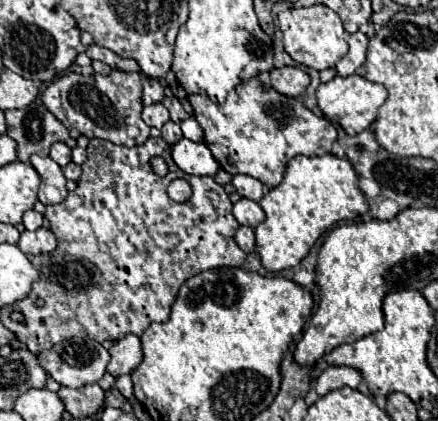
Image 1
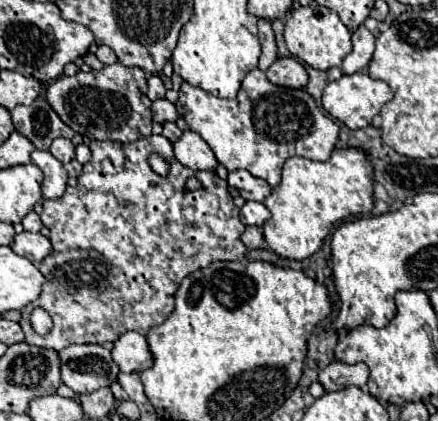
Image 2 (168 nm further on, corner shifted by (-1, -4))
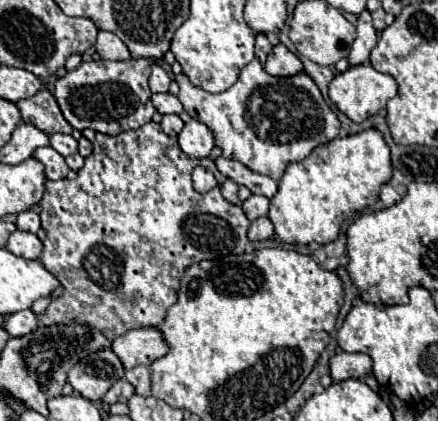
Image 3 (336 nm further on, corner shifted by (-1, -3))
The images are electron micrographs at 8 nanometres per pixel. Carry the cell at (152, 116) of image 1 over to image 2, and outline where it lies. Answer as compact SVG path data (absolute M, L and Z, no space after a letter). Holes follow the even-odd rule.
M166 98L162 100L156 100L152 104L152 120L158 122L158 124L164 124L164 122L176 122L178 120L178 110L172 102L168 102Z

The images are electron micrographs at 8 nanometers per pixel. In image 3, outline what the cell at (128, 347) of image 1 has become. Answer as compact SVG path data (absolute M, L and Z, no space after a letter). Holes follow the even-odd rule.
M158 327L130 329L112 343L112 351L120 357L126 369L134 369L136 365L152 365L152 361L164 357L168 349L170 347Z

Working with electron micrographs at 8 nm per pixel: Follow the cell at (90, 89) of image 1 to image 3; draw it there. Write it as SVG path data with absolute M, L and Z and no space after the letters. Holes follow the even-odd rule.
M128 59L128 61L90 61L82 63L78 69L66 73L62 79L56 81L54 97L66 117L66 121L84 131L86 127L116 135L128 129L138 129L148 123L154 115L154 105L150 101L150 61L148 59Z

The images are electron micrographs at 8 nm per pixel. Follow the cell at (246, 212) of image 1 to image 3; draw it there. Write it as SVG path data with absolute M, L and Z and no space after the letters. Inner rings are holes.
M252 195L250 199L246 199L246 201L242 203L242 209L244 209L246 217L248 217L250 221L254 221L254 219L264 217L264 215L268 213L268 209L270 209L270 199L264 197L264 195Z

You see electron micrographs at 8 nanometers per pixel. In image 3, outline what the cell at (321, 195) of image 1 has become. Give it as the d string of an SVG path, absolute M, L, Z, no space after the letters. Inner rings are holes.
M376 127L364 129L360 133L348 135L348 137L336 137L330 143L318 145L304 161L290 163L284 171L284 177L278 183L278 193L270 199L270 221L274 223L274 231L280 241L284 243L330 243L338 239L340 227L344 219L352 213L358 213L372 203L378 201L380 187L388 183L392 177L392 159L390 159L390 147L384 141L382 133Z

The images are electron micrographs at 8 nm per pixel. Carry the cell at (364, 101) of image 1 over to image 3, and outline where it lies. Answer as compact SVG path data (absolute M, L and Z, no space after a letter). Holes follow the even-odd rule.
M352 65L344 73L338 73L328 87L332 103L356 123L362 123L370 115L376 115L382 107L386 107L386 103L396 95L396 91L398 91L396 79L388 73L376 71L372 65Z

